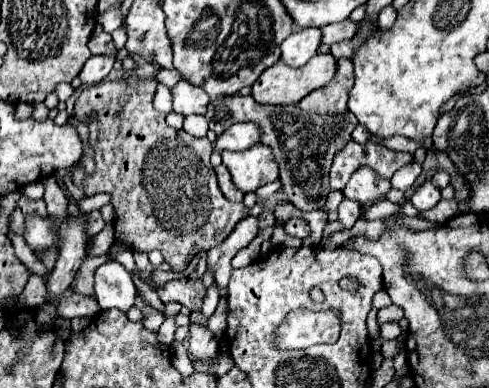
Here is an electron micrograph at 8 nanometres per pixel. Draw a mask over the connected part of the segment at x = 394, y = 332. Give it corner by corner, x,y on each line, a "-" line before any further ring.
388,321
388,323
382,323
380,325
380,331
382,331
382,337
384,339
396,339
400,335
400,325
396,321

